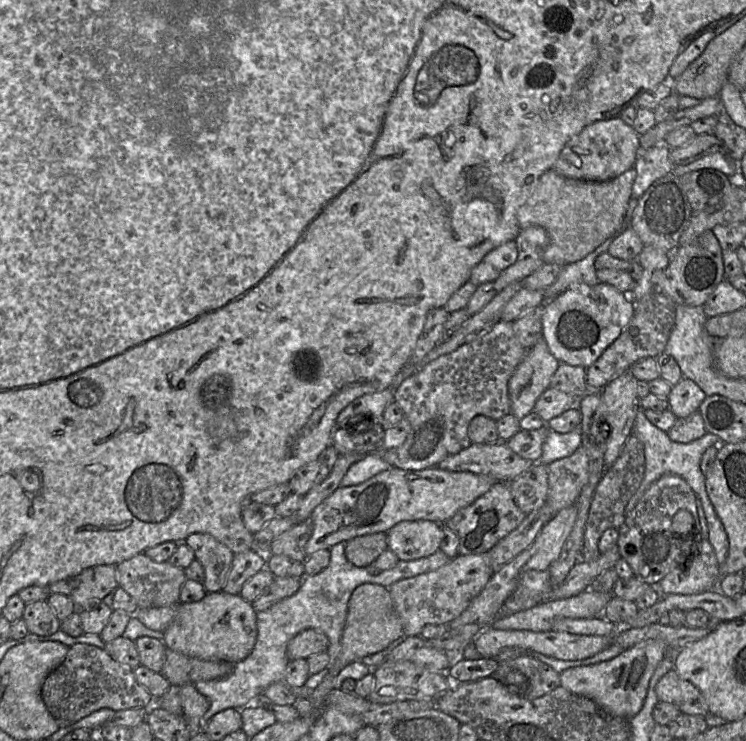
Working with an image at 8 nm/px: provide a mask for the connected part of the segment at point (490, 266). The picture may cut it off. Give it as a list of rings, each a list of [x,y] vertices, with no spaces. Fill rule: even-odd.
[[[516,240],[494,248],[472,269],[469,281],[477,286],[494,282],[502,271],[517,261],[518,253]]]

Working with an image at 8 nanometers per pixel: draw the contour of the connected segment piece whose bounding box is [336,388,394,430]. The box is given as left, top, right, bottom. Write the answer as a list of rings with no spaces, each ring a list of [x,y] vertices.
[[[388,388],[380,392],[365,394],[352,401],[343,409],[337,417],[336,427],[343,426],[345,423],[351,425],[354,430],[354,419],[356,423],[369,418],[383,419],[386,406],[394,400],[394,389]]]

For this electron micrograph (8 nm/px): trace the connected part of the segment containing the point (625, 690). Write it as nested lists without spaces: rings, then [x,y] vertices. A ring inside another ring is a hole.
[[[645,640],[611,660],[564,670],[560,674],[561,686],[574,694],[594,700],[613,716],[631,719],[641,711],[650,680],[668,651],[668,645],[662,640]]]

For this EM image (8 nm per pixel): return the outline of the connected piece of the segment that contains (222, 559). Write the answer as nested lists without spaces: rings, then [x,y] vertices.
[[[193,533],[185,541],[204,567],[207,593],[221,591],[231,569],[233,551],[209,533]]]

